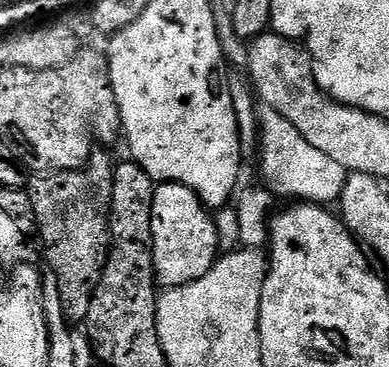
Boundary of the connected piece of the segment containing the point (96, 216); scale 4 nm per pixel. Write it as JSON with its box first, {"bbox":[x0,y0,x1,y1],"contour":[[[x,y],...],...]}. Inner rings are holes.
{"bbox":[27,150,114,325],"contour":[[[107,150],[93,151],[87,165],[78,171],[54,171],[27,180],[31,218],[36,219],[45,247],[43,262],[58,279],[62,313],[72,325],[80,325],[87,320],[90,301],[108,260],[114,159],[104,151]]]}

